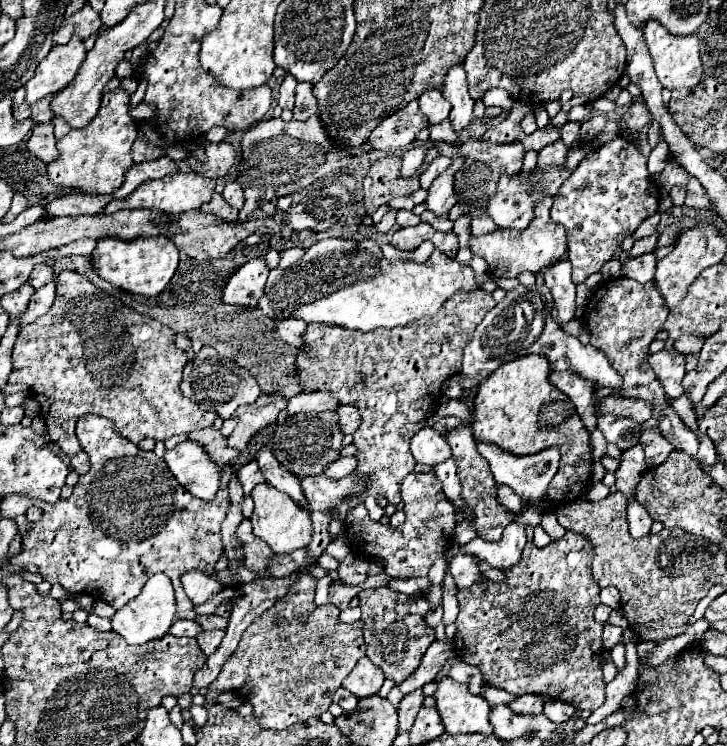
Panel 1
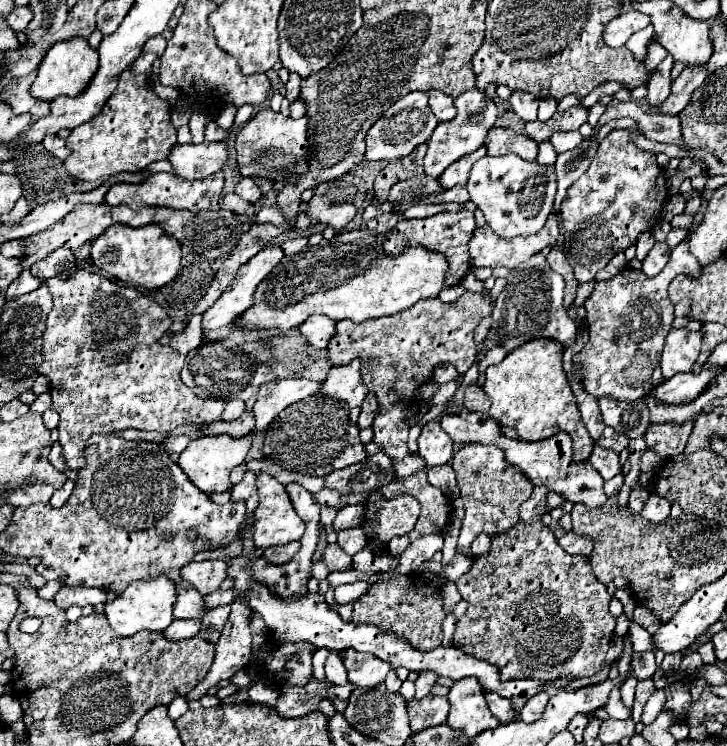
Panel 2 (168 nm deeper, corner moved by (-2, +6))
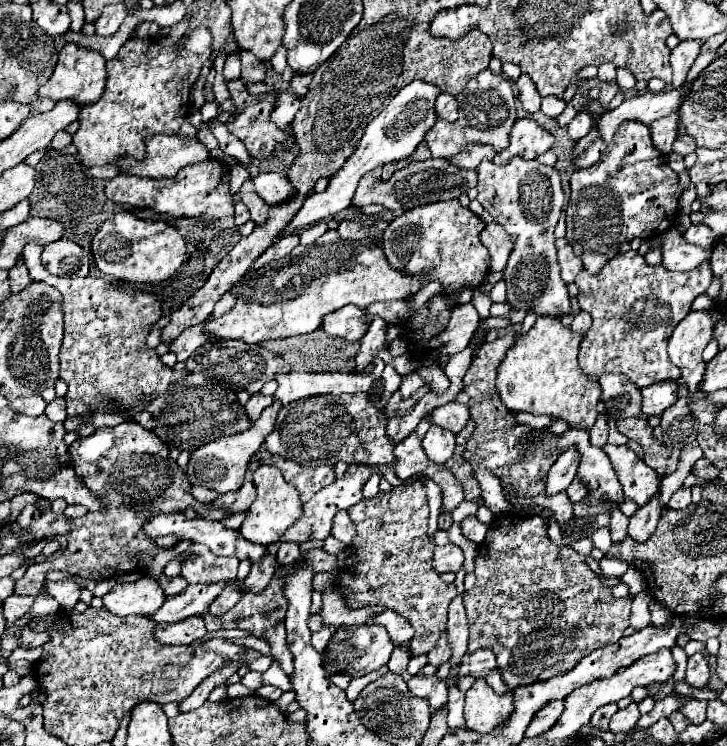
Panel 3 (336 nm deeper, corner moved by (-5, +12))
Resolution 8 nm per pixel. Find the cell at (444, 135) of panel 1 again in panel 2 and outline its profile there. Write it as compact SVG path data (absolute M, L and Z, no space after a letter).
M482 146L482 148L478 148L474 154L468 154L468 156L456 160L452 166L448 166L448 170L444 170L444 174L440 176L442 186L444 186L444 188L454 188L454 186L458 186L458 184L466 184L468 172L470 172L472 164L474 164L476 160L480 160L482 156L486 156L486 152L488 152L488 150Z

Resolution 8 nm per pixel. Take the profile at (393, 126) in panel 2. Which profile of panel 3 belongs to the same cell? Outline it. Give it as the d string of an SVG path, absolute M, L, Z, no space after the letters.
M415 80L415 82L407 84L405 88L401 88L397 92L397 96L389 102L389 106L367 126L363 138L359 140L355 154L347 160L347 164L343 164L343 168L335 176L331 176L325 192L307 196L301 210L295 214L291 224L283 230L283 236L291 234L295 228L315 224L317 220L323 220L327 216L341 212L343 208L347 208L351 204L351 196L355 194L357 182L363 178L363 174L367 174L367 172L371 172L377 166L383 166L387 162L403 160L407 156L411 156L415 152L415 148L425 140L425 134L431 130L431 126L437 122L435 100L439 94L441 92L433 84L427 84L423 80Z

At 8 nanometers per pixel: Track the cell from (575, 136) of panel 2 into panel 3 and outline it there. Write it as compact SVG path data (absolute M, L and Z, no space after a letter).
M581 112L579 116L575 116L575 118L567 124L567 136L569 136L571 140L583 138L583 136L589 132L591 122L593 122L593 116L589 116L587 112Z

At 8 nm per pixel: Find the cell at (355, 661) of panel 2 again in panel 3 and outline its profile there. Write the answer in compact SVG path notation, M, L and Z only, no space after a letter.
M363 624L363 626L337 628L333 632L333 638L331 638L329 648L327 648L325 668L327 668L327 674L343 670L343 672L347 672L353 678L365 676L365 674L385 666L389 662L389 656L391 656L393 650L395 650L395 644L391 642L391 638L389 638L389 634L387 634L387 630L383 626Z

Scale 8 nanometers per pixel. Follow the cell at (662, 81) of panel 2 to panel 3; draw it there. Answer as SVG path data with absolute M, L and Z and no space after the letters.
M685 40L679 42L679 46L675 46L671 50L671 68L673 68L673 82L669 84L669 88L677 90L681 88L681 84L687 78L687 72L691 68L691 64L695 62L695 58L699 56L699 48L701 44L697 40Z

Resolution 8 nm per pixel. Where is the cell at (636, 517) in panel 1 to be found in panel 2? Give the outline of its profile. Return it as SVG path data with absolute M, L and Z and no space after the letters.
M650 494L644 510L642 510L642 518L646 518L648 522L656 524L662 522L670 516L670 502L666 498L660 498L660 494Z

